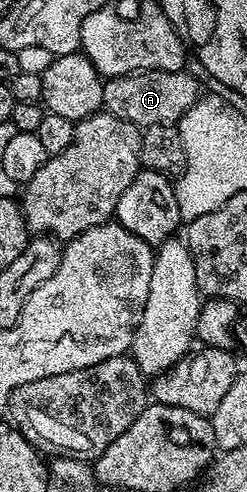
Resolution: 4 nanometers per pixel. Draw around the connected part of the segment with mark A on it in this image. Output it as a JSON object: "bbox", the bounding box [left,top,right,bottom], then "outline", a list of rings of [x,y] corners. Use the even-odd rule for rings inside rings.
{"bbox":[103,70,201,128],"outline":[[[141,70],[139,74],[123,74],[105,81],[103,109],[141,128],[154,124],[176,124],[180,117],[195,105],[201,94],[199,84],[184,70]]]}

